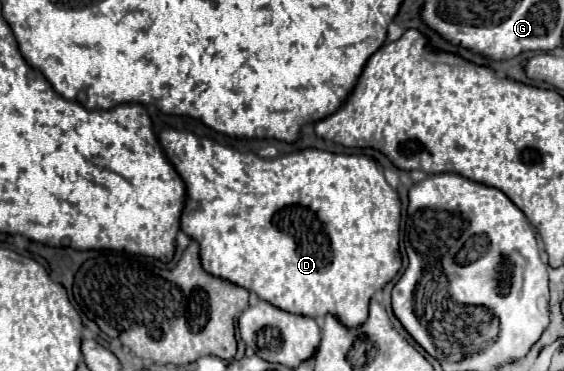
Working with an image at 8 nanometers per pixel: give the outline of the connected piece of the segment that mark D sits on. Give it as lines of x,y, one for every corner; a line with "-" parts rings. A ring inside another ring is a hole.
161,130
159,132
159,144
171,162
171,166
179,172
181,180
185,182
185,206
181,212
181,230
199,242
199,254
201,254
201,264
203,268
223,280
229,280
249,292
255,292
261,300
271,302
273,306
293,312
293,314
303,314
303,316
325,316
333,314
343,326
355,328
365,322
369,314
369,300
371,296
381,290
401,268
401,254
399,254
399,220
401,220
401,202
397,192
387,184
383,176
383,168
379,162
371,156
365,154
333,154
317,148
305,148
293,154
285,154
279,158
259,158
253,152
239,152
235,148
223,146
219,142
213,142
209,138
197,138
191,132
183,130

